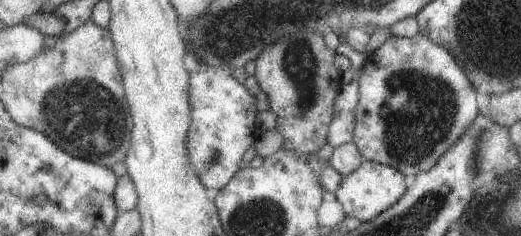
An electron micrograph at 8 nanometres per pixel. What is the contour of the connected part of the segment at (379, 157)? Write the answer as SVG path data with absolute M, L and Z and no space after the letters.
M417 33L409 39L401 39L401 37L389 37L377 51L373 51L371 55L367 55L365 63L363 63L363 69L357 77L357 91L359 91L359 99L357 99L357 105L355 105L355 129L353 129L353 137L351 137L351 143L357 147L357 151L361 153L361 157L365 161L373 161L373 163L383 163L383 165L389 165L389 167L395 167L397 171L401 171L405 177L415 177L419 171L427 171L431 165L435 165L435 161L455 143L455 139L479 117L477 113L477 103L475 103L475 97L477 97L477 91L475 87L469 83L465 71L455 63L453 55L445 49L445 47L439 47L435 45L433 41L429 41L425 35Z

